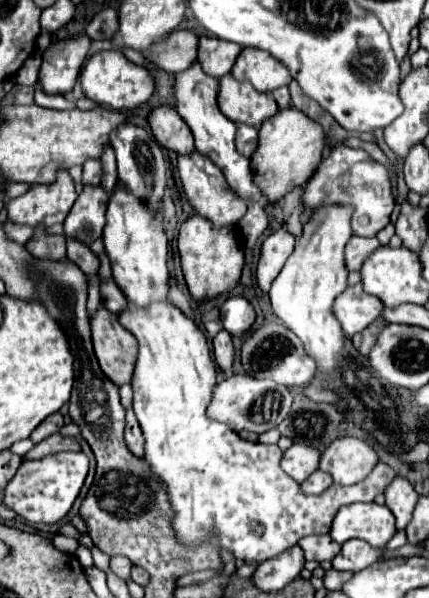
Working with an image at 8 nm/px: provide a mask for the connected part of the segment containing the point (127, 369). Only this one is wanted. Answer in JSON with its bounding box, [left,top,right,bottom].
[91,307,137,387]

